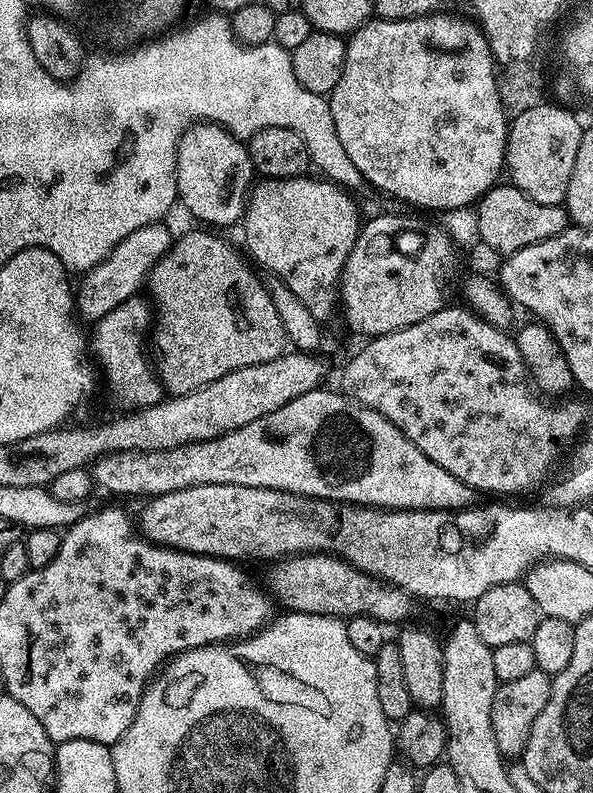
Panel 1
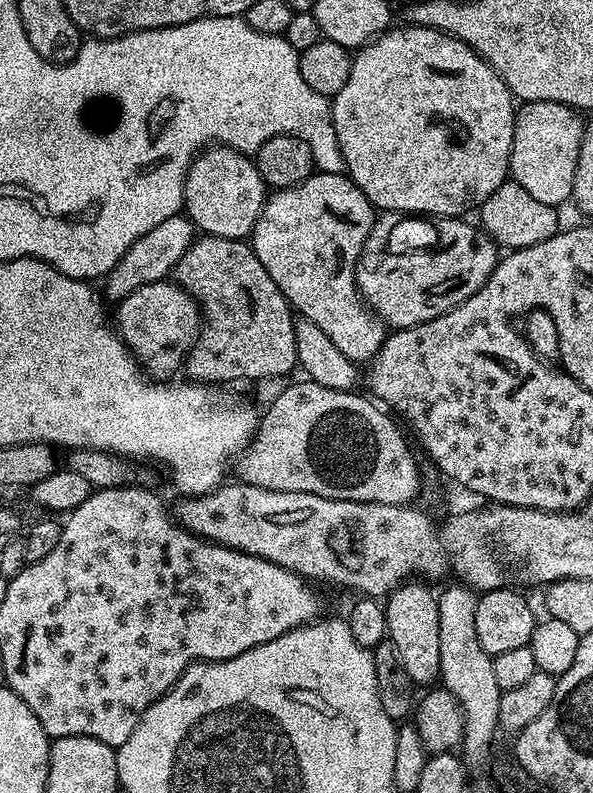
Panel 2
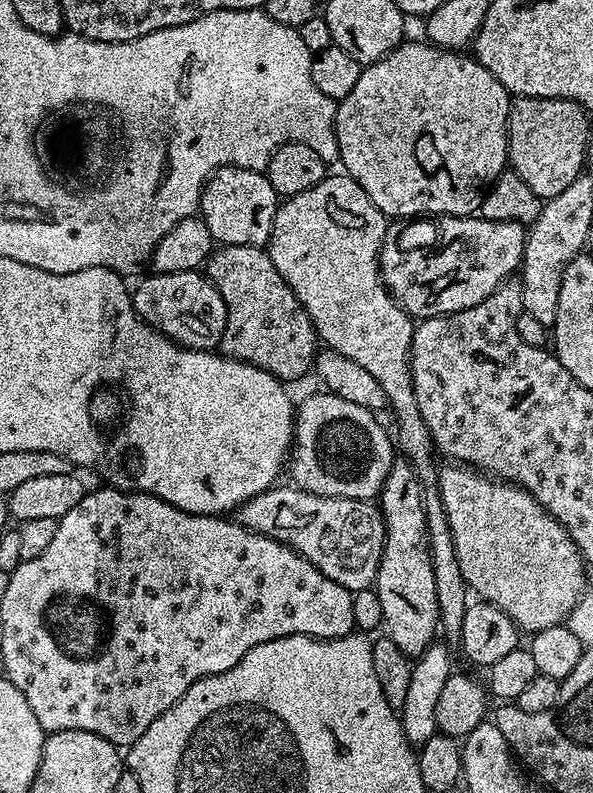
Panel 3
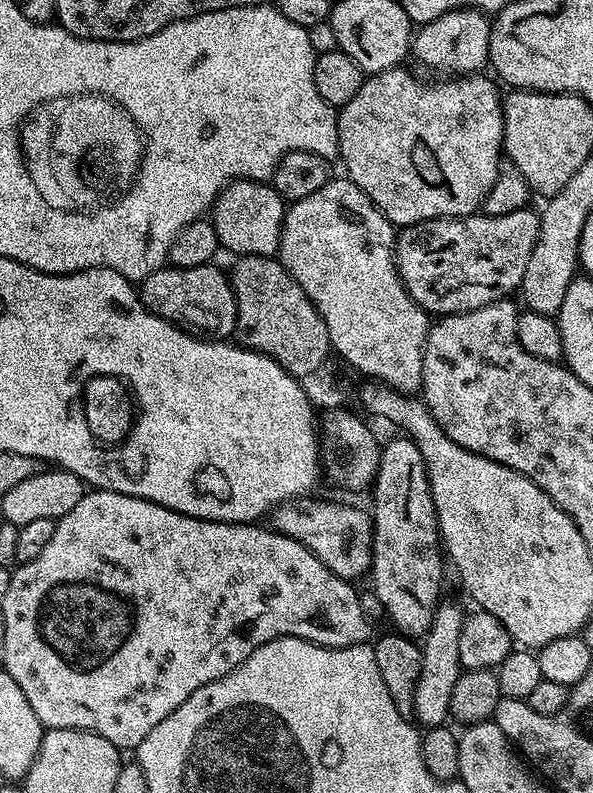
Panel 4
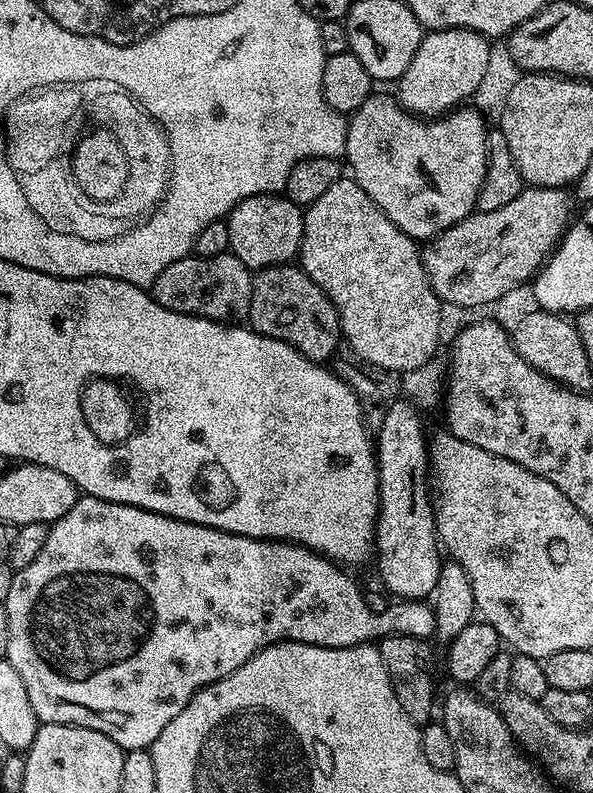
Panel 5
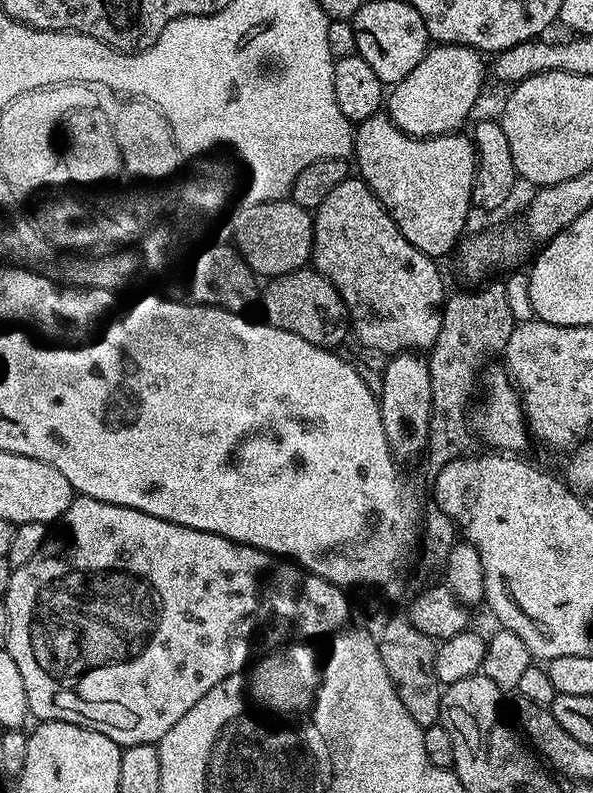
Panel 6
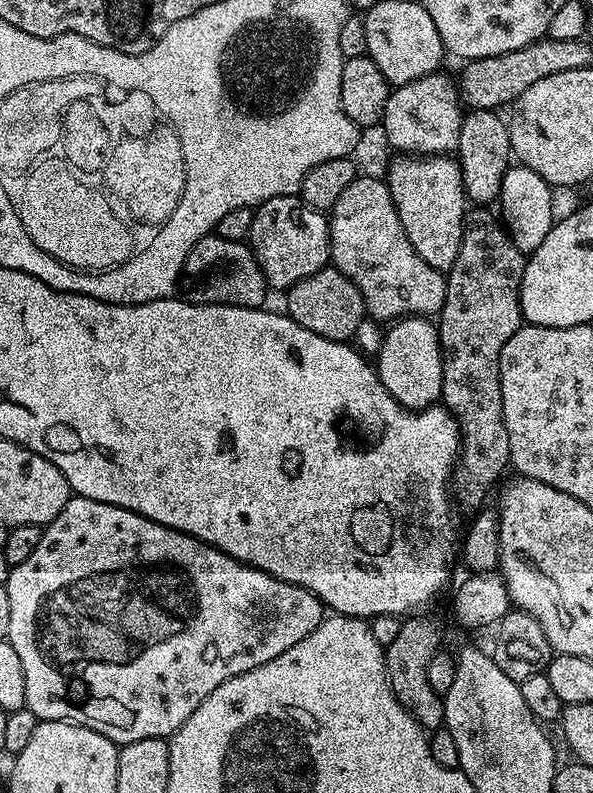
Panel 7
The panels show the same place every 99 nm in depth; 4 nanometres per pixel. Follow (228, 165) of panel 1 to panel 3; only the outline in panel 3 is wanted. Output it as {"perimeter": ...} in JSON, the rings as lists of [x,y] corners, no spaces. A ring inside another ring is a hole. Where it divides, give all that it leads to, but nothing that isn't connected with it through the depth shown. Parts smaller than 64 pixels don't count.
{"perimeter":[[[229,166],[213,172],[212,177],[204,184],[198,215],[206,222],[206,230],[210,230],[217,245],[259,248],[268,243],[277,207],[276,191],[274,186],[270,186],[264,172]]]}

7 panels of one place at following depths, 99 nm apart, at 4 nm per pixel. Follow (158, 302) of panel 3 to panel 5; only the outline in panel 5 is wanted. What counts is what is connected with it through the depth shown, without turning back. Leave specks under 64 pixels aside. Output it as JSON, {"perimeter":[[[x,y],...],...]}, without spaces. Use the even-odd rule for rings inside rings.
{"perimeter":[[[231,250],[213,256],[189,254],[178,262],[170,262],[152,283],[150,295],[166,310],[207,320],[240,322],[247,317],[252,297],[253,273]]]}

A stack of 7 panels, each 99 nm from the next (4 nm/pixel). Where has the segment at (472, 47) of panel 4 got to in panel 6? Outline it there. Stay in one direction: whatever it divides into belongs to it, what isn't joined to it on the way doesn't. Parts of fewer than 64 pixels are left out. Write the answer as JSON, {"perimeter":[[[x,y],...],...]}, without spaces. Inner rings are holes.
{"perimeter":[[[437,43],[429,47],[428,52],[402,78],[402,82],[391,85],[390,91],[386,96],[386,112],[393,122],[401,130],[410,133],[412,136],[442,136],[446,133],[459,131],[466,118],[471,114],[472,107],[476,104],[476,99],[480,96],[480,91],[484,88],[484,60],[477,49],[468,48],[465,44],[442,44]]]}

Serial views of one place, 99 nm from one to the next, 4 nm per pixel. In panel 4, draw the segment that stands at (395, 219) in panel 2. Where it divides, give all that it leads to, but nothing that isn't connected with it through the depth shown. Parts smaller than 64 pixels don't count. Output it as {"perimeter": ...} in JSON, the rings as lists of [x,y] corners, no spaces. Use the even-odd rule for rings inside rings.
{"perimeter":[[[525,206],[501,216],[473,214],[459,218],[427,220],[421,224],[401,227],[396,238],[396,268],[399,269],[410,296],[425,312],[437,317],[478,310],[485,308],[487,304],[511,297],[511,292],[515,293],[519,289],[526,274],[530,254],[534,254],[534,246],[540,233],[540,217],[530,209],[531,207]]]}

